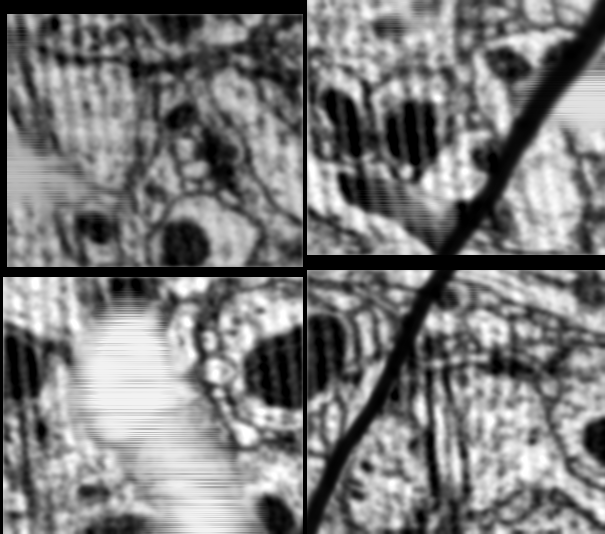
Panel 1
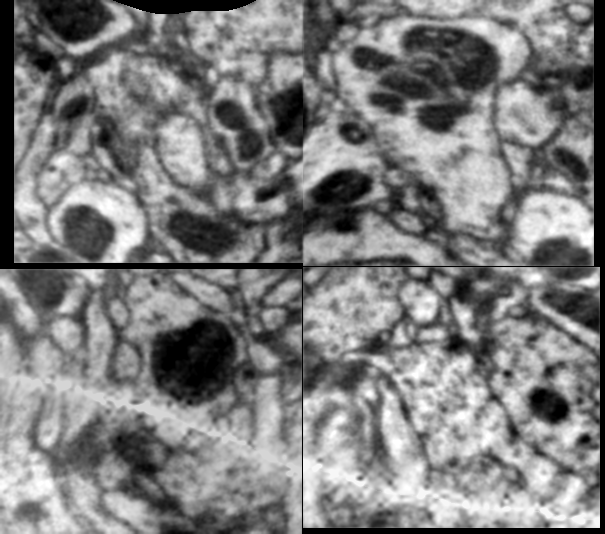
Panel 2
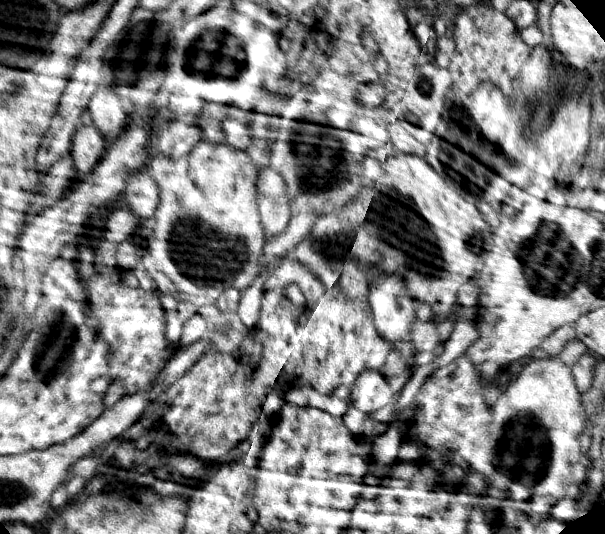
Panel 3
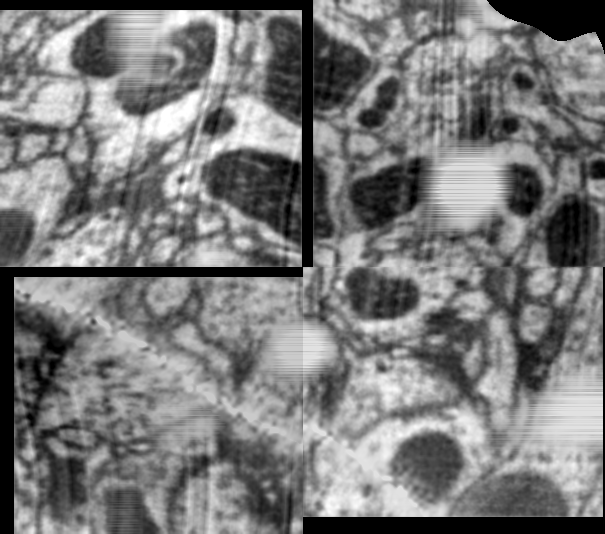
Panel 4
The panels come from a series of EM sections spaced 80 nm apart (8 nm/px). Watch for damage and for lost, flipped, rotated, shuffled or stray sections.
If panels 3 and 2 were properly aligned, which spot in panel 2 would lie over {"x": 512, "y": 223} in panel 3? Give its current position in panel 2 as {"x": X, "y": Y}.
{"x": 351, "y": 92}

